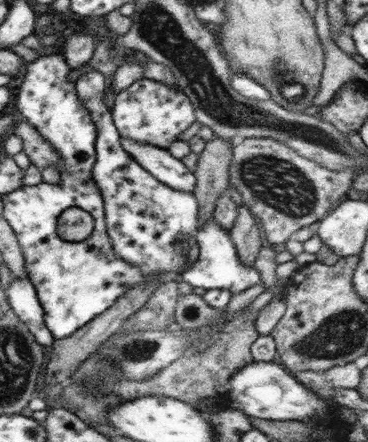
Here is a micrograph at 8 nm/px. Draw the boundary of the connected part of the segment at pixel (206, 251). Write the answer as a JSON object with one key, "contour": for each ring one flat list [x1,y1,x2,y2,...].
{"contour":[[207,222,196,235,199,245,199,258,191,268,181,273,183,281,193,287,209,289,227,289,232,294,239,293,246,288,262,282,259,272,254,267,243,265,236,254,235,246,230,238,229,231,222,230,215,222]]}

